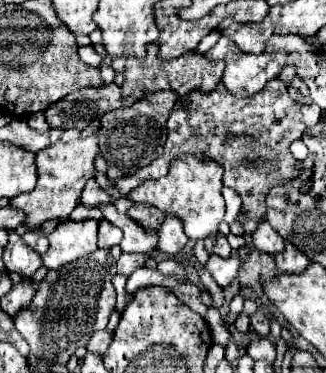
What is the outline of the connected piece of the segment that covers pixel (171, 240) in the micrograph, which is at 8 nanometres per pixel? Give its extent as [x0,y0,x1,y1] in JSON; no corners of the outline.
[158,217,188,255]

